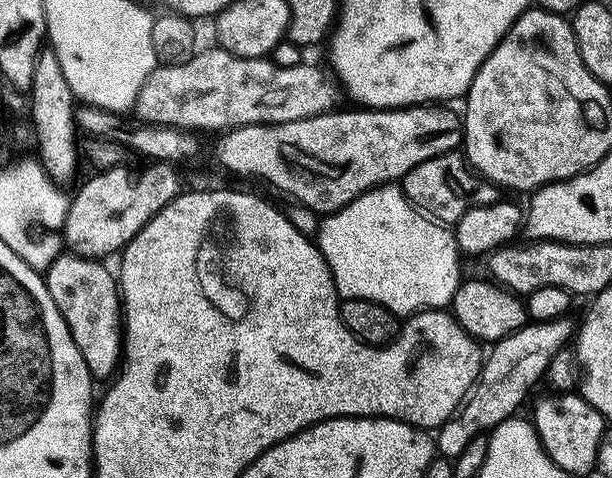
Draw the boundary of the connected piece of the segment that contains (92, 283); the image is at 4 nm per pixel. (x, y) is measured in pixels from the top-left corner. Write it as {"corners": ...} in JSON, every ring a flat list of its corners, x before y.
{"corners":[[53,268,47,271,46,281,48,283,48,291,54,300,54,304,58,304,58,312,62,312,62,320,66,320,66,328,70,328,70,336,74,336,74,344,78,344,78,352,82,352,82,360,86,360,86,368,90,368,93,379,108,378,115,379,124,357,124,304,120,296,120,283,117,275,112,274,108,270,96,270,100,268,88,268,92,270,60,270,61,268]]}

